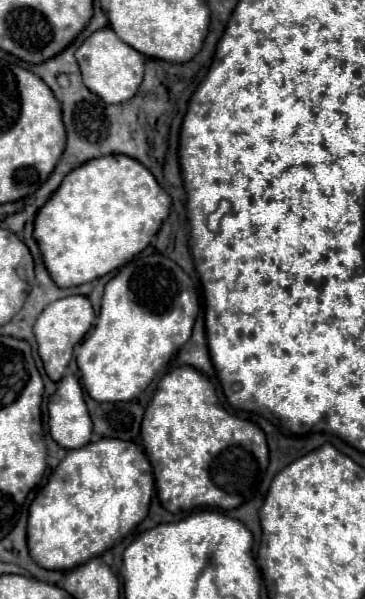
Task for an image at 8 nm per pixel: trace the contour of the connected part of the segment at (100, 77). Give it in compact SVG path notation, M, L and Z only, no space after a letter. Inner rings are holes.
M102 28L90 34L86 42L76 50L76 60L80 64L80 72L86 88L98 94L106 104L120 104L130 100L138 92L138 86L142 84L144 56L136 52L132 46L124 44L112 32L112 28Z

